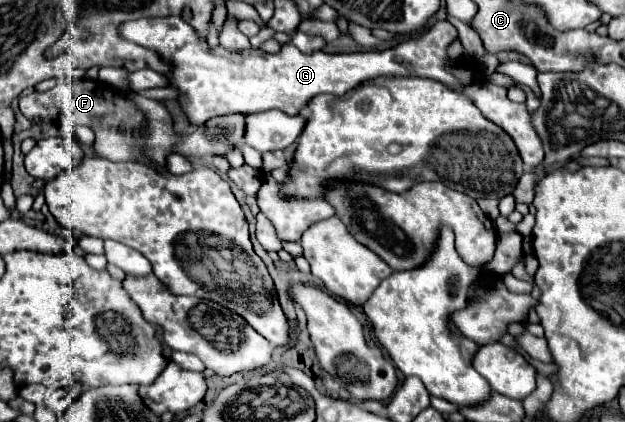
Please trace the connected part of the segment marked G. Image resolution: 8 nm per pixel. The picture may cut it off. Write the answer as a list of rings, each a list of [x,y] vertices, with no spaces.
[[[179,16],[127,22],[121,26],[121,36],[159,52],[175,64],[169,76],[171,86],[181,90],[179,104],[197,126],[215,116],[255,114],[271,108],[295,116],[305,112],[309,100],[317,94],[343,96],[361,82],[375,80],[379,76],[421,76],[439,80],[455,90],[465,88],[461,80],[447,70],[447,48],[457,40],[457,30],[445,20],[435,22],[429,30],[423,30],[415,38],[409,38],[389,50],[351,54],[327,54],[321,50],[305,54],[289,44],[285,44],[277,54],[267,54],[259,48],[249,48],[239,54],[229,52],[223,46],[209,48],[209,44],[201,42],[199,36],[195,36],[195,30],[191,30],[191,26]]]

